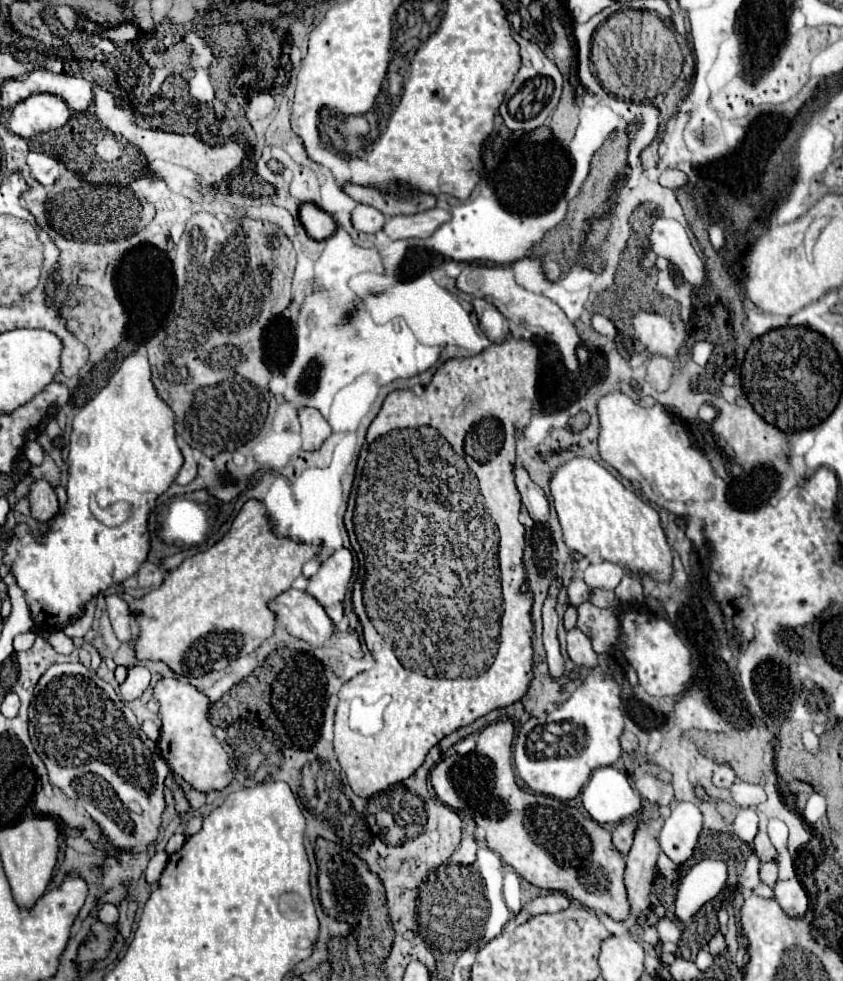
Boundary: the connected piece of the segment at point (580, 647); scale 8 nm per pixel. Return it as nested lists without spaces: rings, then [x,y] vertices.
[[[577,628],[571,630],[571,632],[567,632],[567,652],[569,652],[571,660],[581,670],[597,666],[597,654],[593,652],[589,638],[583,632],[579,632]]]

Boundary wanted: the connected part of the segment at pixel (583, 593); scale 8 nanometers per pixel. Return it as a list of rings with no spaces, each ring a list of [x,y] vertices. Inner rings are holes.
[[[577,574],[573,576],[573,580],[567,586],[567,604],[569,606],[581,606],[583,602],[587,602],[591,596],[591,588],[585,584],[585,580]]]

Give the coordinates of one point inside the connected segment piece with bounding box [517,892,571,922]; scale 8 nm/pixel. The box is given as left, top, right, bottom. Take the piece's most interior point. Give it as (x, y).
(554, 901)

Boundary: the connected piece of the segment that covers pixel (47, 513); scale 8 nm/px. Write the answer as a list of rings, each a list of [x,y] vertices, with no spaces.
[[[39,480],[31,486],[29,502],[31,502],[31,516],[39,522],[49,522],[59,512],[57,494],[45,480]]]

